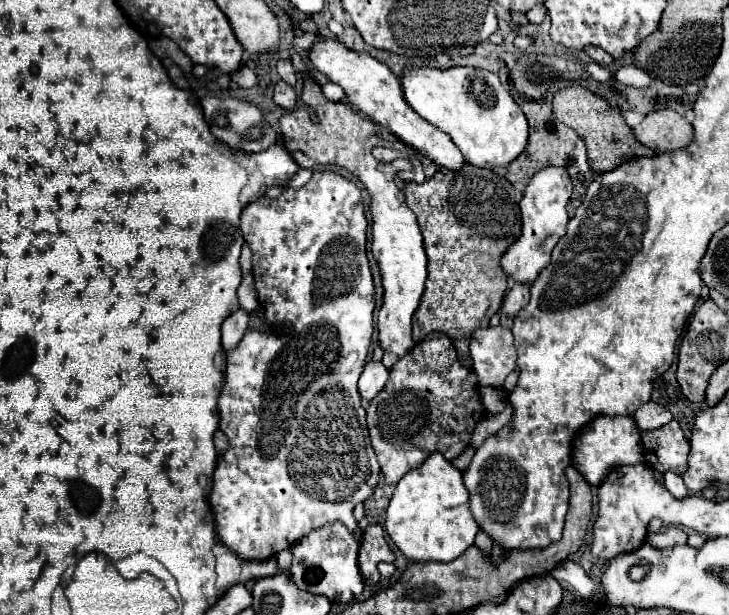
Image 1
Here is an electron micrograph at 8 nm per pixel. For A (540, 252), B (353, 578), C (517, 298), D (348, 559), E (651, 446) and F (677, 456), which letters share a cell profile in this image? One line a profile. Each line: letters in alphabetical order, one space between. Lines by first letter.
A
B D
C
E F

